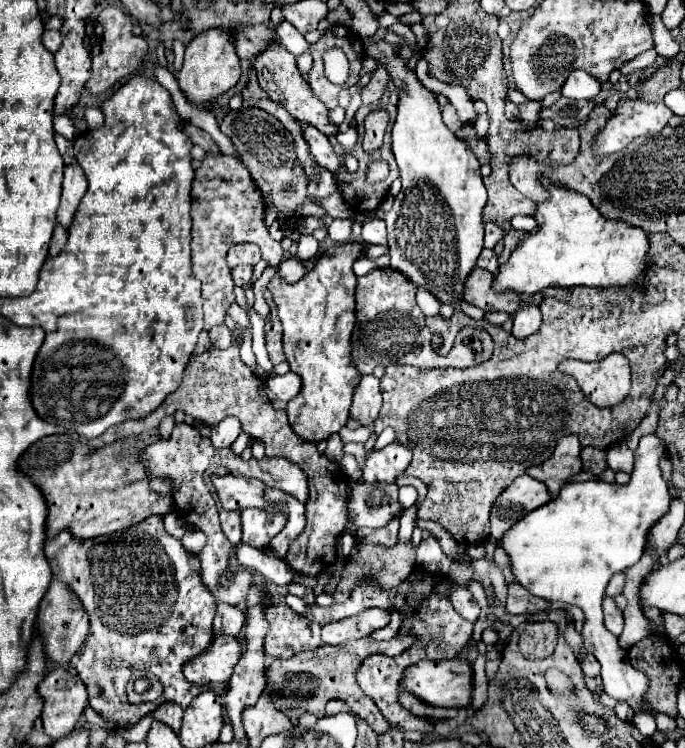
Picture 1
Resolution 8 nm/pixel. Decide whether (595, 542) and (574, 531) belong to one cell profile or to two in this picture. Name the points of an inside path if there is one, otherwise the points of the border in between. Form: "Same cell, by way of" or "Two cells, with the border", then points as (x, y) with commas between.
Same cell, by way of (584, 532)

